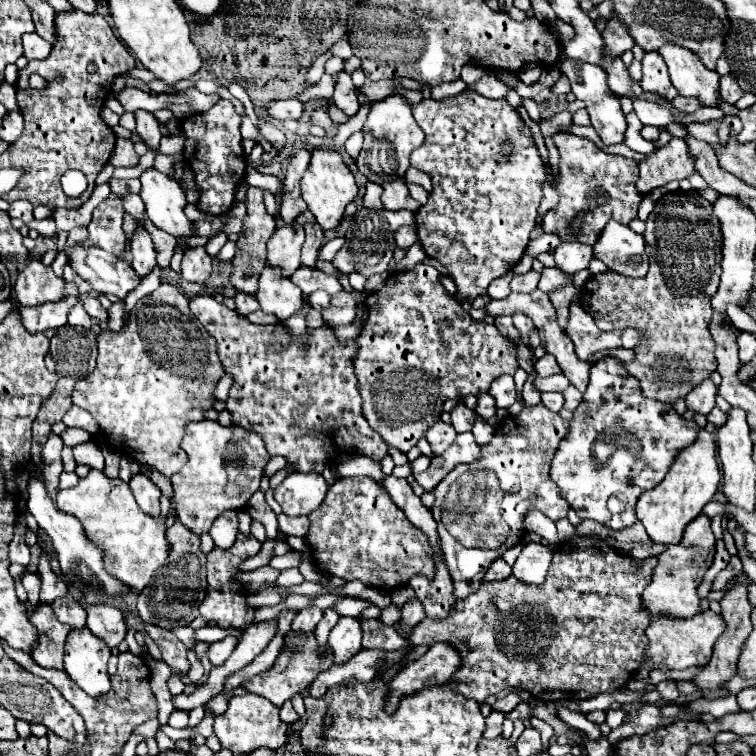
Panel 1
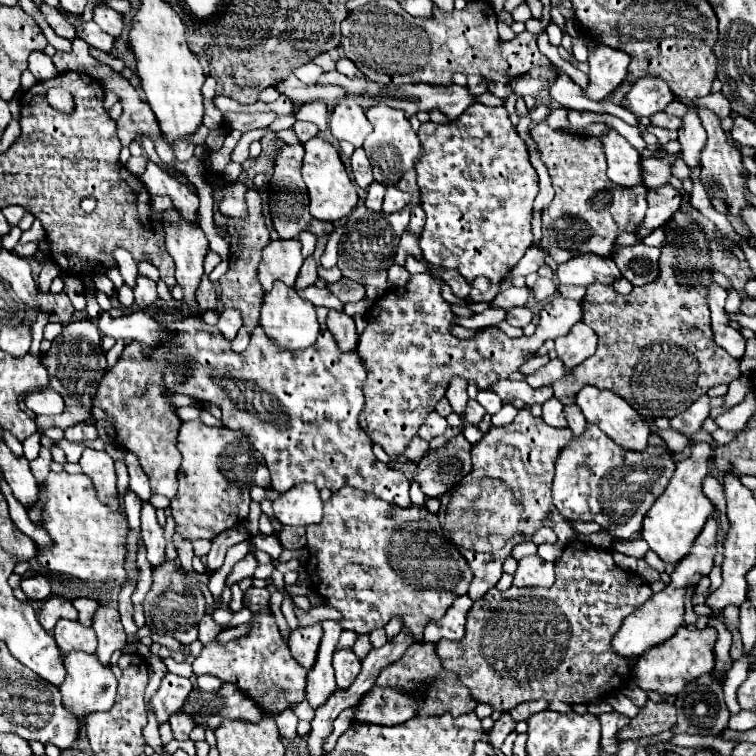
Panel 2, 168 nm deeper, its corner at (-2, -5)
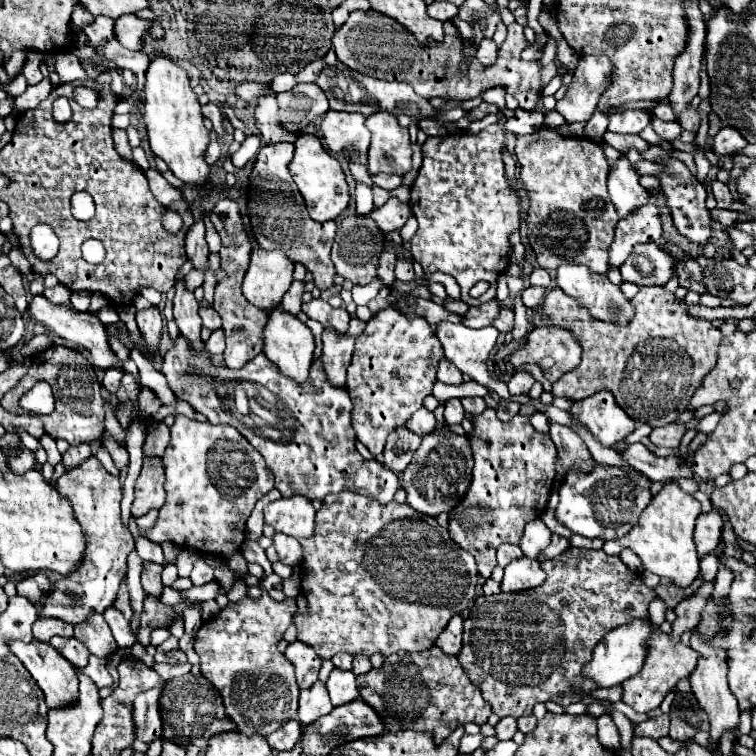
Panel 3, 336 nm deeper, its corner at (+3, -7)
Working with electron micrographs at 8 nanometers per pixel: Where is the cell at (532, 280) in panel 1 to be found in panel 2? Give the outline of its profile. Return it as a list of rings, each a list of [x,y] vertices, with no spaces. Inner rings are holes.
[[[510,287],[504,293],[498,293],[496,299],[492,301],[492,307],[502,307],[502,309],[510,309],[510,307],[518,307],[518,305],[526,305],[528,299],[532,295],[530,287]]]

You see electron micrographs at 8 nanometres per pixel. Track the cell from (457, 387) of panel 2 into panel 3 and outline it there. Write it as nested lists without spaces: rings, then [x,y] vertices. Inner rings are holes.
[[[443,357],[443,359],[439,361],[437,379],[439,379],[441,383],[447,383],[447,385],[459,385],[459,383],[463,381],[463,375],[461,375],[461,371],[459,371],[447,357]]]

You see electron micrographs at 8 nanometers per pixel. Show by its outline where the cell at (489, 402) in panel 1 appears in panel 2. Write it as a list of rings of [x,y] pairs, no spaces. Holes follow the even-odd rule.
[[[470,399],[470,401],[468,401],[468,407],[466,407],[466,417],[462,417],[462,421],[464,421],[464,423],[478,425],[484,415],[486,415],[484,407],[482,407],[476,399]]]

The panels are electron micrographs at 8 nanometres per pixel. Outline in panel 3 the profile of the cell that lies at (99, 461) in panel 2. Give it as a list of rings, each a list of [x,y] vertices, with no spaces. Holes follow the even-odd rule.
[[[89,457],[81,467],[77,467],[77,471],[63,473],[57,481],[57,491],[71,503],[73,515],[87,539],[87,549],[83,551],[81,565],[53,583],[43,601],[41,617],[53,617],[69,625],[79,625],[89,615],[103,613],[113,607],[119,583],[127,575],[127,555],[135,549],[135,539],[121,521],[121,481],[107,473],[97,457]]]

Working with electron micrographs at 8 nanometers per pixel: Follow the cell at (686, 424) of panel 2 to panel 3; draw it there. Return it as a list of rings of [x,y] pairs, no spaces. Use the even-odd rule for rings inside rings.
[[[671,423],[669,427],[657,427],[653,429],[653,433],[649,435],[653,445],[665,445],[669,449],[677,449],[681,443],[681,437],[685,433],[685,427],[679,423]]]

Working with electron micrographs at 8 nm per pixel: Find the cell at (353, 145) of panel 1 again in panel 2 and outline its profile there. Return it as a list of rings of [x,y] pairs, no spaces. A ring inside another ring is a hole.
[[[358,147],[358,149],[352,153],[350,163],[352,163],[352,173],[354,173],[356,183],[358,183],[360,187],[364,187],[364,189],[366,189],[374,179],[372,179],[370,161],[368,161],[368,157],[366,157],[366,153],[364,153],[364,149],[362,149],[362,147]]]

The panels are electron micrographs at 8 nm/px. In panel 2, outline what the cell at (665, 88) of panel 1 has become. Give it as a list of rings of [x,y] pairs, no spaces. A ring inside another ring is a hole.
[[[642,77],[626,95],[630,111],[638,117],[650,117],[658,111],[664,111],[672,99],[674,93],[666,81],[662,81],[662,77]]]

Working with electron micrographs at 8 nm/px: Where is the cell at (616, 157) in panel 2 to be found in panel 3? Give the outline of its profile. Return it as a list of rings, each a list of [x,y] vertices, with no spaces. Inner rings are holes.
[[[621,157],[615,169],[611,169],[607,183],[611,201],[621,219],[625,219],[649,201],[647,191],[639,185],[639,175],[631,169],[631,163],[625,157]]]

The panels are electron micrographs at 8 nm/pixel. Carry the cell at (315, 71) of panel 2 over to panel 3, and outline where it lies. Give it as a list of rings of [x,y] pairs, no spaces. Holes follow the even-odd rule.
[[[283,73],[283,75],[277,75],[271,83],[271,91],[277,95],[277,93],[283,93],[283,91],[289,91],[293,85],[295,85],[295,75],[291,73]]]

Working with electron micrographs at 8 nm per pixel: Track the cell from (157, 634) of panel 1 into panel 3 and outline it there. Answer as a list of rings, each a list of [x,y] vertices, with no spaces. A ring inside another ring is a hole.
[[[161,685],[137,695],[133,703],[133,723],[135,737],[143,743],[151,743],[161,737],[161,711],[157,699],[161,697]]]

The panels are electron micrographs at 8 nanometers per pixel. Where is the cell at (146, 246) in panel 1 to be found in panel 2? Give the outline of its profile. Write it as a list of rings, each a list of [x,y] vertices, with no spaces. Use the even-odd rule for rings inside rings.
[[[144,275],[136,277],[136,287],[134,287],[134,299],[136,307],[140,309],[152,309],[158,305],[158,293],[156,293],[156,283]]]

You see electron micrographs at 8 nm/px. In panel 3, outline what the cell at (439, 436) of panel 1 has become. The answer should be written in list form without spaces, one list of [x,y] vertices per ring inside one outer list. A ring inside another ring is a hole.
[[[421,407],[419,411],[415,411],[415,413],[411,415],[411,419],[407,421],[407,427],[409,427],[415,435],[425,437],[425,435],[429,435],[429,431],[433,431],[433,427],[437,427],[437,421],[435,421],[435,415],[433,415],[429,409]]]

